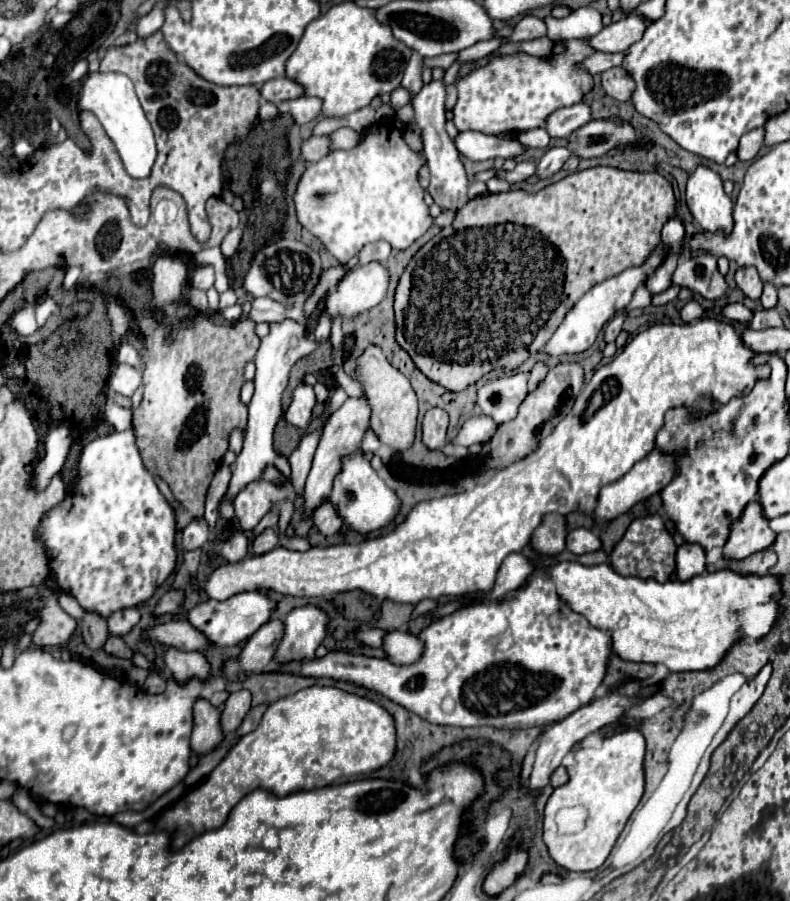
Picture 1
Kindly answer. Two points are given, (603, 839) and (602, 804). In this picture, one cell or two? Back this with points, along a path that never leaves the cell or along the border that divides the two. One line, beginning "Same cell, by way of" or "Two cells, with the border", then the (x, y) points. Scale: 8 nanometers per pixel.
Same cell, by way of (603, 822)

